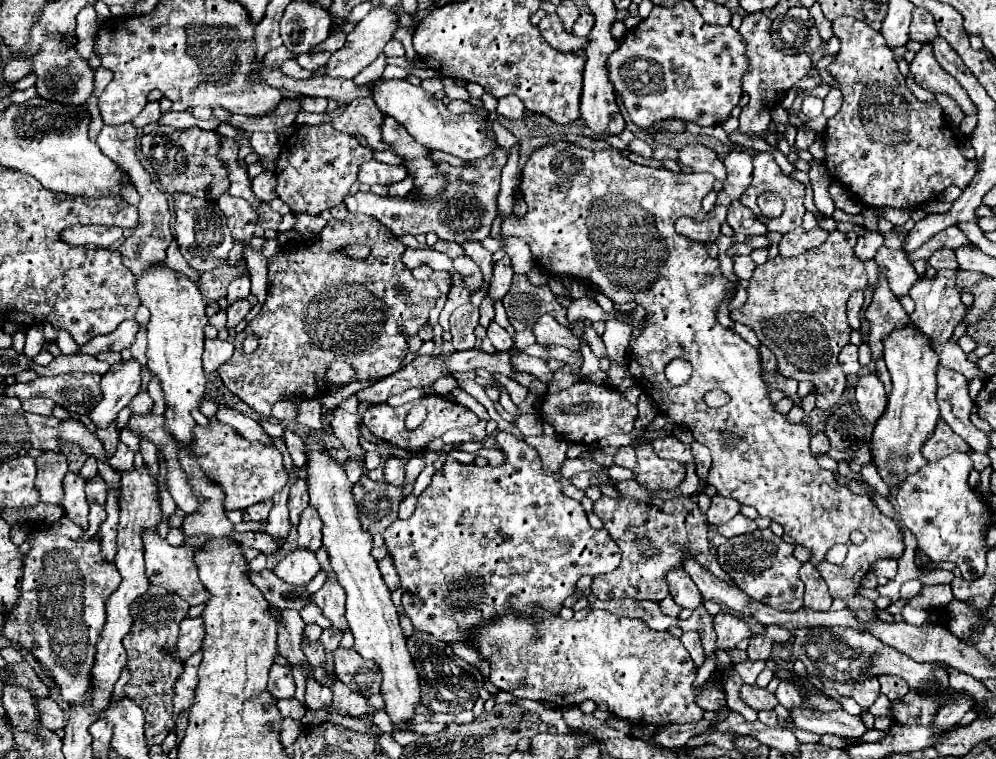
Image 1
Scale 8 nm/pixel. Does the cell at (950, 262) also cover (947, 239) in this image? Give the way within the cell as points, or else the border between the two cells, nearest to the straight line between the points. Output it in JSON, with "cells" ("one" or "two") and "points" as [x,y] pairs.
{"cells":"two","points":[[929,260],[929,258],[936,251],[940,251],[940,249],[955,250]]}

